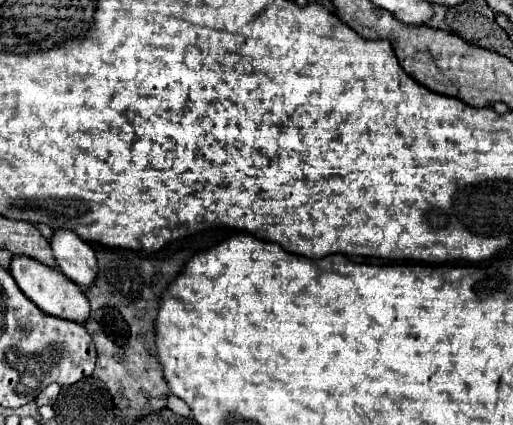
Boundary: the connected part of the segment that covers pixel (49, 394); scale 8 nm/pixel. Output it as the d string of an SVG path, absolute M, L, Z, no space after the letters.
M56 384L46 386L46 388L38 394L36 404L38 404L38 406L44 406L44 404L54 404L54 402L56 402L56 398L58 398L58 392L60 392L60 386L56 386Z

